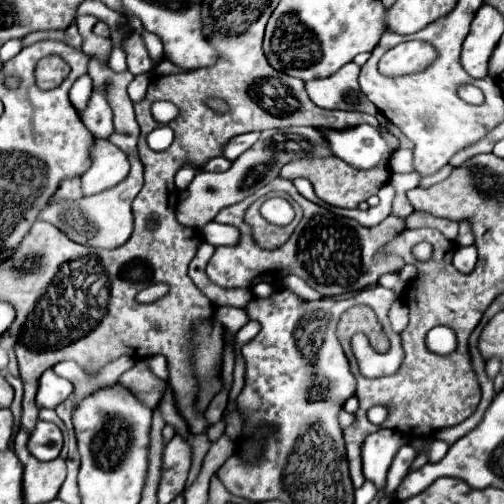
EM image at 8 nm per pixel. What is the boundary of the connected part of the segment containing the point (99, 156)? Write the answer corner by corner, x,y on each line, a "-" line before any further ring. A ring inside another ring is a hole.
95,138
91,152
91,168
81,176
81,190
85,196
97,194
119,184
129,174
127,156
109,140

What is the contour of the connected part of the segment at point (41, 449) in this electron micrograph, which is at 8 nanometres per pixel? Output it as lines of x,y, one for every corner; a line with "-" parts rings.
43,420
37,422
37,426
27,442
29,452
37,460
55,460
61,452
61,446
63,446
61,430
53,422
43,422

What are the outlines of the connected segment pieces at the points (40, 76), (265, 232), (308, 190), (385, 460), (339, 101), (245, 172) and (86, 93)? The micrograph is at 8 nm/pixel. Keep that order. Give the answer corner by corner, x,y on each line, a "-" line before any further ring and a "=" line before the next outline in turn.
47,56
35,68
37,86
41,90
57,88
69,76
69,70
71,70
69,64
61,56
=
259,198
257,202
253,202
249,206
249,210
245,212
245,222
253,228
253,236
257,240
257,244
261,244
261,248
277,248
281,244
285,244
285,240
289,240
291,232
295,230
295,226
299,224
303,212
299,206
295,206
295,220
287,226
275,226
275,224
269,224
261,214
259,214
259,208
263,204
265,198
=
297,178
297,180
293,180
293,184
295,184
295,188
299,190
299,194
305,196
307,200
311,200
311,202
315,202
315,204
321,204
321,206
327,206
323,200
319,200
319,198
315,196
313,186
311,186
309,180
305,180
305,178
=
379,428
375,434
367,436
363,444
363,474
377,490
385,488
387,470
403,444
405,436
387,428
=
349,62
329,78
309,80
307,82
309,98
321,108
377,114
375,104
369,102
369,98
359,88
359,82
357,82
359,70
361,68
355,62
=
289,128
265,130
261,132
257,144
253,144
249,152
243,152
227,172
197,172
189,186
189,196
181,200
181,204
177,206
176,218
184,226
201,230
217,216
219,210
245,200
261,186
269,184
269,180
277,178
287,162
299,158
327,158
327,156
333,156
333,152
325,136
317,128
305,128
305,142
289,142
=
87,74
81,76
81,78
73,84
73,88
71,88
71,92
69,92
69,98
71,98
71,102
73,102
73,108
75,108
79,114
85,110
91,92
93,92
93,82
89,80

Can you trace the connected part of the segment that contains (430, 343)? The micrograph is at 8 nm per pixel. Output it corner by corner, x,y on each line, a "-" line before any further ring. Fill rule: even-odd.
437,326
437,328
429,330
429,334
425,338
425,344
427,344
429,352
435,352
439,356
447,356
447,354
455,352
457,336
455,336
455,332
451,328

